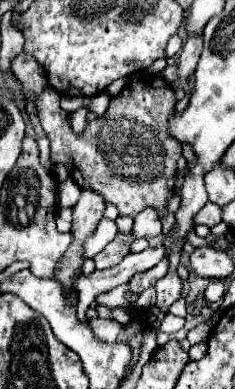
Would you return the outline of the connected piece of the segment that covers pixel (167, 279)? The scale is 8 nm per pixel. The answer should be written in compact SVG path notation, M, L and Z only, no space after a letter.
M145 74L139 76L137 80L131 80L123 86L123 90L111 98L111 104L107 108L107 112L101 118L95 118L87 124L85 132L81 136L73 134L71 124L69 124L69 114L65 110L61 110L59 106L59 94L53 92L51 88L43 90L43 94L37 98L35 106L39 112L39 122L43 124L43 130L47 134L47 138L51 140L51 160L55 164L65 164L69 170L69 176L75 180L75 184L79 188L85 190L93 190L99 196L103 196L105 202L113 202L119 208L121 216L135 216L137 212L141 212L143 208L151 206L157 210L162 222L162 233L165 236L164 247L167 250L167 258L169 258L169 270L167 274L157 282L155 290L157 290L157 302L155 306L163 312L169 310L169 306L181 298L181 278L177 276L177 266L179 266L179 258L181 258L183 243L169 243L167 240L168 233L176 222L175 215L165 211L165 205L169 196L175 194L175 174L177 174L177 160L181 158L181 144L173 138L169 138L169 124L167 120L171 118L173 110L175 110L177 98L173 88L169 88L169 82L161 76L155 74Z

